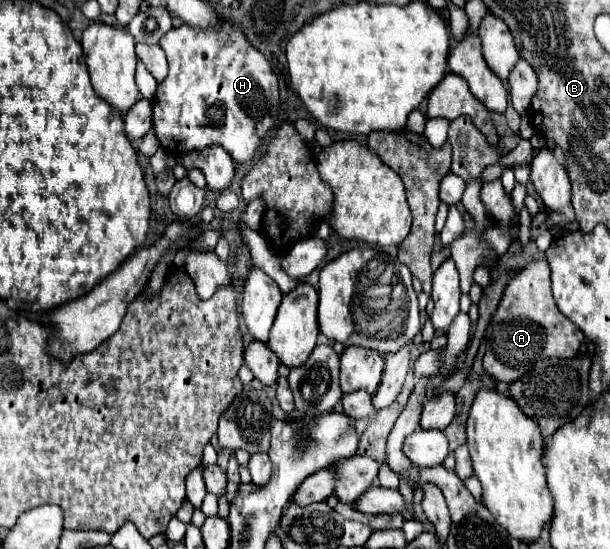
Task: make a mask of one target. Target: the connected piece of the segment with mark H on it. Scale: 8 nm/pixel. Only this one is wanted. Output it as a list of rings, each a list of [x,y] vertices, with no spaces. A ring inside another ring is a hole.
[[[224,19],[218,27],[198,29],[182,23],[170,29],[158,43],[168,59],[170,71],[158,85],[154,103],[154,133],[168,153],[202,151],[212,143],[222,145],[236,163],[252,161],[258,157],[258,147],[264,145],[264,135],[278,123],[278,79],[268,65],[266,57],[248,41],[244,27],[232,19]]]

